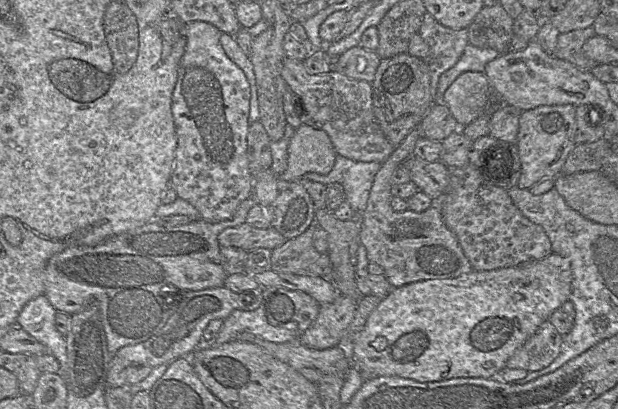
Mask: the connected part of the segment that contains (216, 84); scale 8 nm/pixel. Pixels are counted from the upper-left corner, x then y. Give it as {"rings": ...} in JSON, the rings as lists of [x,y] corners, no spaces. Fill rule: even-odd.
{"rings":[[[194,21],[184,29],[187,42],[172,94],[177,147],[170,179],[177,196],[194,206],[201,219],[217,223],[231,219],[241,202],[253,195],[254,177],[247,159],[250,85],[225,54],[218,28]]]}

